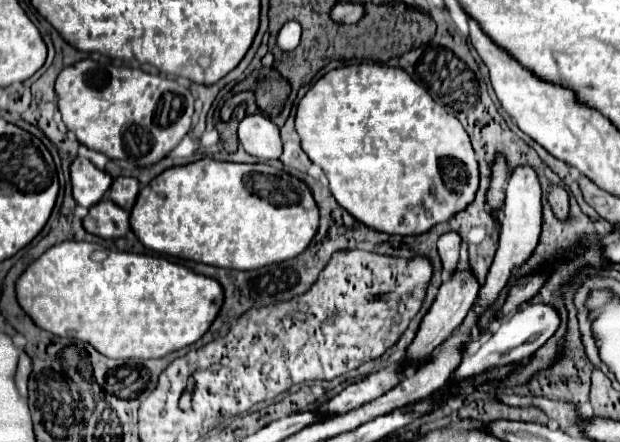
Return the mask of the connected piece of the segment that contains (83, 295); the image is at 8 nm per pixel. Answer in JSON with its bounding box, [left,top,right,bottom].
[18,242,224,358]

